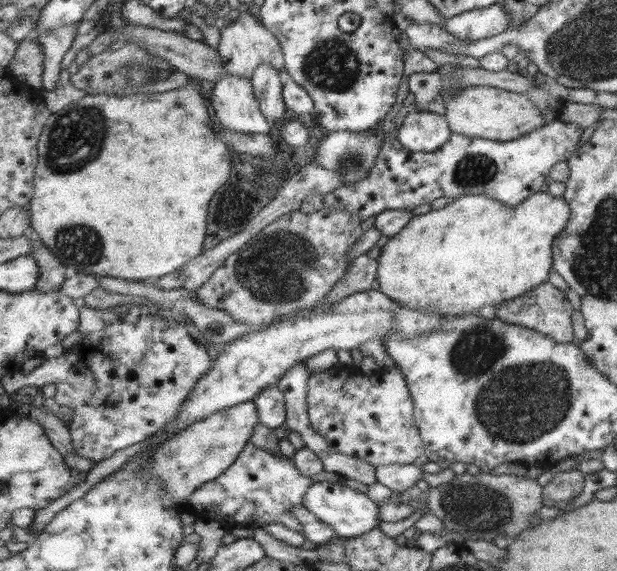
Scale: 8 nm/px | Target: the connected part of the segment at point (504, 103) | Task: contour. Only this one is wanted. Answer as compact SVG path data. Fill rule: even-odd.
M467 86L445 101L444 115L453 134L508 141L543 125L541 113L523 93L496 87Z

